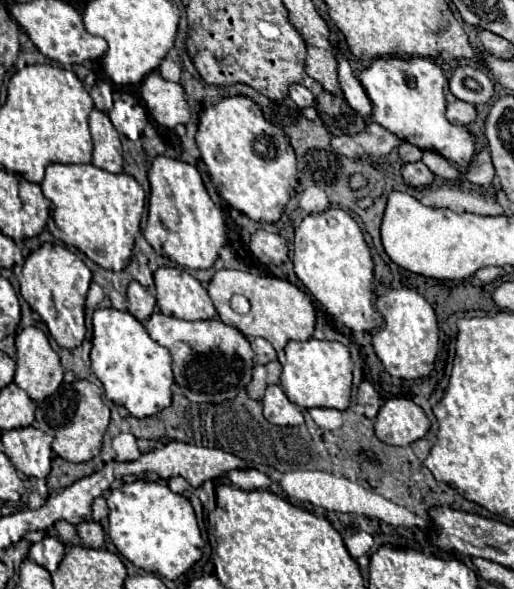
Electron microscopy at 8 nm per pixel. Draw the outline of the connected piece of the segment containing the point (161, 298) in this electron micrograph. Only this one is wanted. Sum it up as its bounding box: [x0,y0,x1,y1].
[154,267,216,321]

